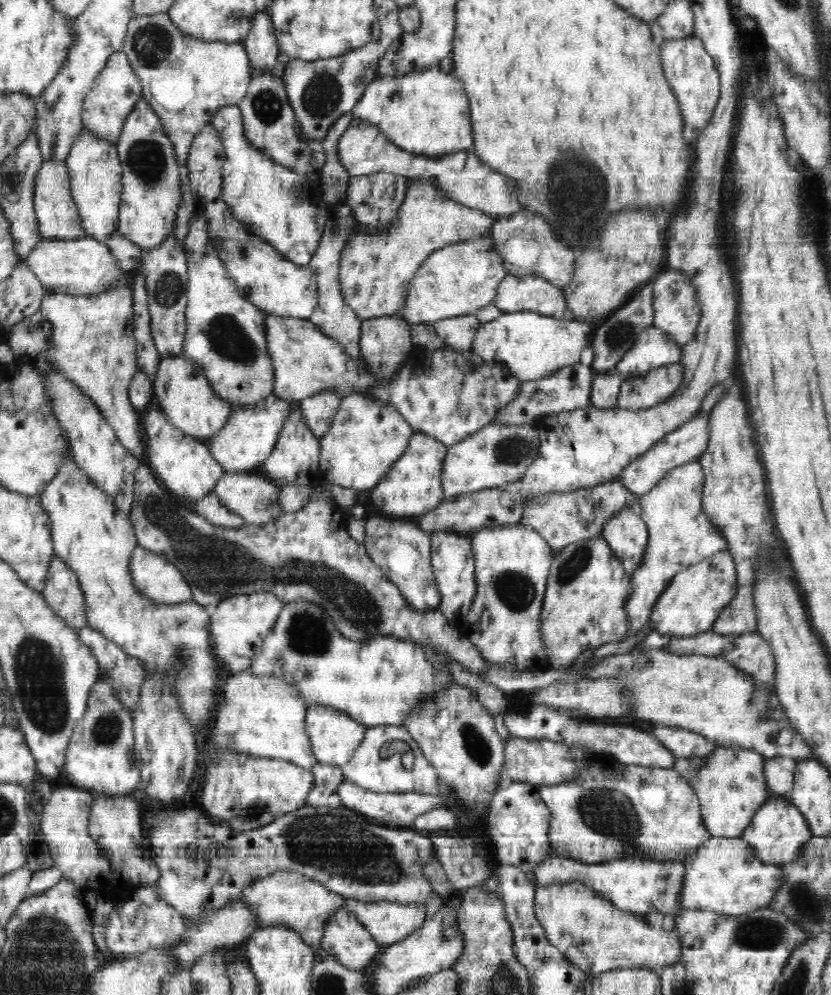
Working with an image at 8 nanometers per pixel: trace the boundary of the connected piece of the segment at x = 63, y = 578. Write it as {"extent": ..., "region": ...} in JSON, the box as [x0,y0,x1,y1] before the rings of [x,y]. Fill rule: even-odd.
{"extent":[41,555,87,629],"region":[[[54,555],[49,564],[44,590],[41,592],[50,608],[68,627],[81,629],[87,626],[84,593],[75,572]]]}

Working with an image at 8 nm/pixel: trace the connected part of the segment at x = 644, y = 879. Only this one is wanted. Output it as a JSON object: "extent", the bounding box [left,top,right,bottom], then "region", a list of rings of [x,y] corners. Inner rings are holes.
{"extent":[534,854,685,915],"region":[[[552,854],[548,860],[534,866],[535,879],[540,887],[566,884],[578,881],[596,891],[601,897],[614,906],[631,913],[645,915],[649,912],[662,914],[680,912],[679,894],[685,877],[685,864],[682,861],[654,861],[643,856],[630,858],[628,854],[622,858],[608,862],[586,864],[571,858],[558,858]]]}

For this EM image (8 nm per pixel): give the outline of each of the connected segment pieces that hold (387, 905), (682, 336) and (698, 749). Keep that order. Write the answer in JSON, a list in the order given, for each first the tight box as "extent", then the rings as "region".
[{"extent":[343,899,427,948],"region":[[[348,899],[343,909],[354,913],[374,941],[384,948],[415,934],[427,919],[425,904],[398,904],[389,900],[362,902]]]},{"extent":[652,269,702,346],"region":[[[678,269],[668,272],[666,276],[654,278],[652,283],[654,293],[653,326],[661,328],[670,337],[670,340],[677,342],[680,346],[690,342],[694,338],[702,317],[701,306],[698,302],[694,285]]]},{"extent":[653,725,718,762],"region":[[[665,725],[653,730],[653,736],[670,752],[673,752],[676,758],[696,758],[698,756],[698,762],[700,758],[714,752],[714,748],[718,745],[692,731]]]}]

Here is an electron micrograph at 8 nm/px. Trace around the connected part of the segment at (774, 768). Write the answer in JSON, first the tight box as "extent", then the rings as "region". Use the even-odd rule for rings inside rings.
{"extent":[763,756,797,797],"region":[[[788,756],[766,758],[763,771],[772,797],[786,796],[792,791],[797,761]]]}

